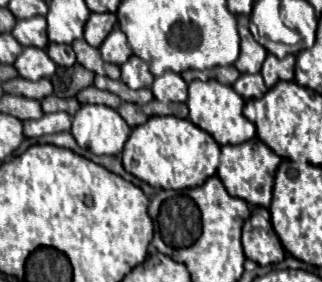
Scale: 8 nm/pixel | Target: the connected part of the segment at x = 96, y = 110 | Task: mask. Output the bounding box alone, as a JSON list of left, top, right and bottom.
[72,104,130,156]

